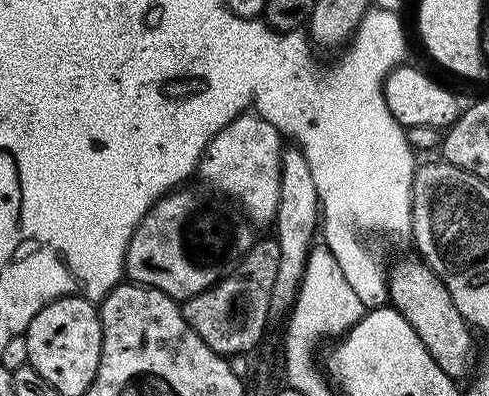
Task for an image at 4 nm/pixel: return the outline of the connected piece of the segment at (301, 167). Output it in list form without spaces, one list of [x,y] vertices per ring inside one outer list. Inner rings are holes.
[[[291,145],[284,150],[281,161],[281,193],[277,201],[277,213],[273,220],[273,237],[281,249],[281,261],[277,263],[277,278],[273,281],[271,294],[272,312],[286,312],[292,308],[298,296],[306,267],[306,259],[317,239],[321,227],[321,204],[313,176],[309,174],[309,163],[300,153],[298,146]]]

